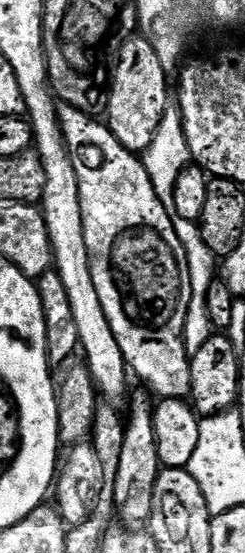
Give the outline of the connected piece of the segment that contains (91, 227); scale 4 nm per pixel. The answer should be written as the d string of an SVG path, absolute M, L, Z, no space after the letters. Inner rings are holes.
M62 103L58 108L58 126L62 128L62 138L66 144L67 151L70 152L72 167L76 167L76 179L80 187L80 211L84 225L84 243L88 247L88 263L90 264L90 274L92 275L92 284L96 287L96 295L100 295L100 307L104 307L104 315L108 317L108 327L112 327L112 335L116 335L116 343L120 343L120 351L126 360L127 370L134 373L151 389L154 393L159 393L159 398L181 397L183 399L190 397L190 359L191 354L186 353L186 341L182 338L182 332L186 329L186 320L190 317L190 305L194 301L192 287L189 285L189 263L186 258L186 249L182 245L181 232L172 216L171 210L157 197L156 189L151 179L148 177L148 171L145 170L139 154L130 153L122 144L116 135L112 135L109 124L98 122L97 116L81 113L75 105Z

